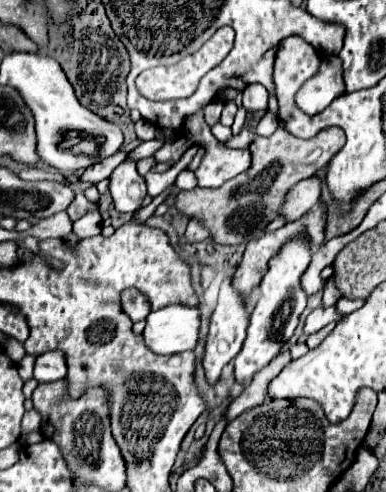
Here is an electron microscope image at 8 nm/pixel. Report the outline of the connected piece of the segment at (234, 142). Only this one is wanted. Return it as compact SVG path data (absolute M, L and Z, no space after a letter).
M244 128L238 136L232 136L230 140L226 140L226 142L224 142L224 146L228 146L228 148L248 148L248 144L250 144L252 140L254 140L252 130Z

